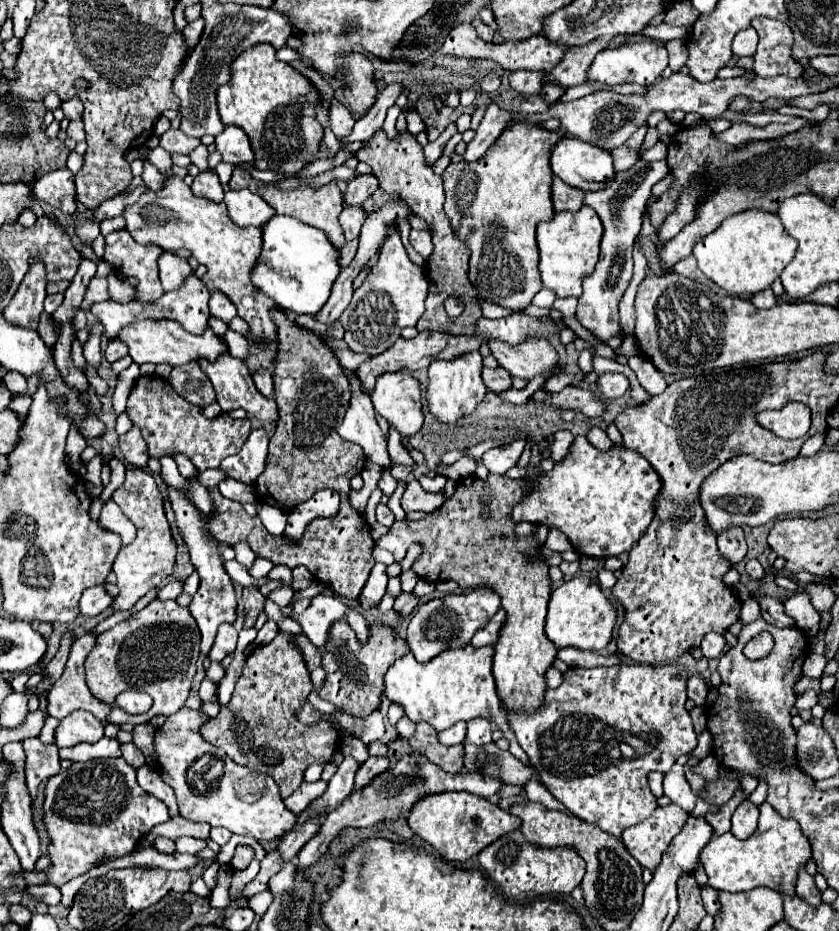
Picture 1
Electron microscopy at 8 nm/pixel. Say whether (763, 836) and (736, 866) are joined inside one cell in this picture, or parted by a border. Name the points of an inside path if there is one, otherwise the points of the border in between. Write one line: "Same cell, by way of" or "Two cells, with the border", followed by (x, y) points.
Same cell, by way of (748, 855)

